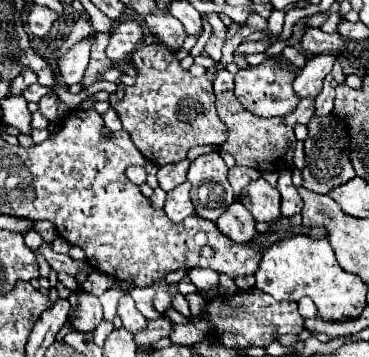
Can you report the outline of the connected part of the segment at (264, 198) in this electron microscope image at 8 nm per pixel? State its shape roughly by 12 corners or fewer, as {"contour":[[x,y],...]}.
{"contour":[[264,178],[238,198],[256,218],[280,216],[280,194]]}

